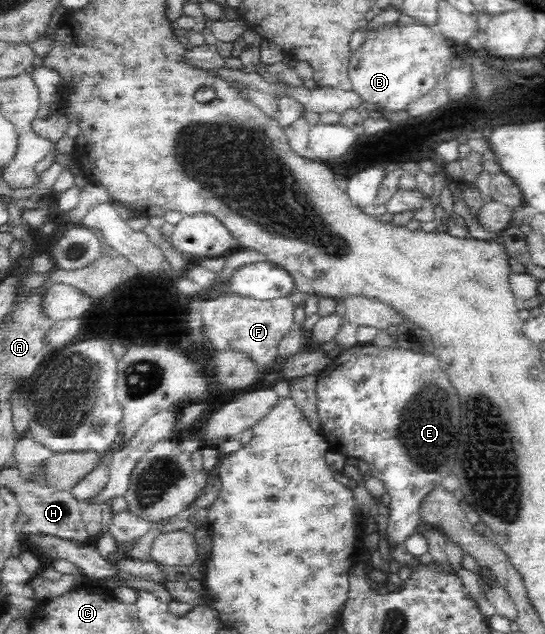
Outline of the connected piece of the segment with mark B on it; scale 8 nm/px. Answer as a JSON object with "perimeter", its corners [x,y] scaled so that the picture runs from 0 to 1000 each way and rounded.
{"perimeter":[[[763,35],[756,39],[723,39],[675,50],[672,66],[642,88],[642,128],[653,147],[683,166],[710,175],[745,175],[752,161],[796,139],[807,115],[828,93],[826,73],[798,44]]]}

